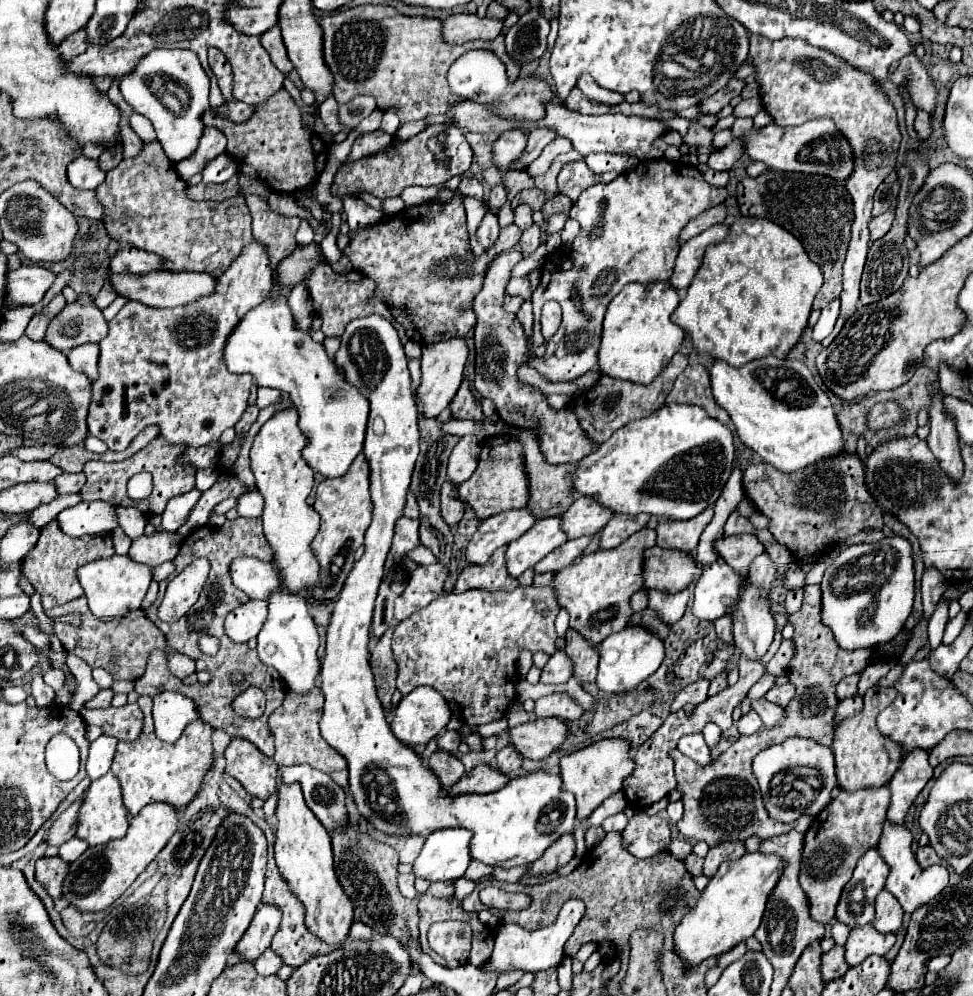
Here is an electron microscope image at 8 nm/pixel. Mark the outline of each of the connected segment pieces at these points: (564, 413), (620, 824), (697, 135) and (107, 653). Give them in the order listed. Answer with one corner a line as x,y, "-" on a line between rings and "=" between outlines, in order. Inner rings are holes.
514,251
500,253
500,257
496,257
490,263
488,273
484,277
484,287
474,299
474,311
478,317
474,331
474,343
476,343
474,389
482,397
494,399
498,415
508,425
542,429
544,433
540,437
540,449
546,455
548,463
576,463
584,459
588,453
592,453
596,445
592,445
592,441
584,437
584,431
580,429
580,423
576,421
572,409
554,411
536,387
526,385
516,377
516,367
526,359
526,335
516,315
510,315
502,309
502,301
504,301
506,283
510,279
510,271
520,259
522,257
518,257
518,253
=
620,811
620,813
612,815
612,817
608,817
608,819
602,823
602,829
604,829
606,833
610,833
610,831
624,831
626,823
628,823
628,817
626,817
624,811
=
692,123
688,127
688,135
684,137
684,143
686,145
692,145
692,147
702,147
702,145
708,145
710,151
716,151
716,147
712,147
712,131
708,127
702,127
698,123
=
78,597
70,603
52,607
46,615
54,621
56,637
60,639
60,643
66,651
78,655
90,667
102,667
102,669
110,671
116,681
122,681
122,679
134,681
134,679
142,677
146,671
146,665
148,665
150,651
154,651
154,649
168,651
164,633
146,617
146,613
142,609
128,613
128,617
118,617
116,621
96,621
96,617
92,617
92,613
88,609
86,597
-
70,613
80,615
80,625
72,625
66,621
66,615
70,615

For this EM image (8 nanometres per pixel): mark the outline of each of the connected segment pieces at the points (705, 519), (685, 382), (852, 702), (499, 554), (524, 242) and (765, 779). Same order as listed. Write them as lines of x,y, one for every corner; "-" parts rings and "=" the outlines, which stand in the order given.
704,509
704,513
692,517
692,521
660,521
656,527
656,543
666,549
692,551
698,545
704,527
712,521
712,515
712,509
=
700,363
688,365
684,369
684,373
674,381
674,387
672,387
670,395
666,397
666,405
668,403
694,403
694,405
704,407
706,413
710,417
718,419
720,423
730,421
728,413
714,403
708,369
=
854,695
852,699
844,699
844,701
838,703
834,721
838,723
838,721
842,721
842,719
846,719
846,717
850,717
850,715
856,715
856,713
860,713
860,711
862,711
862,697
860,697
860,695
=
506,545
496,549
490,557
488,563
484,565
466,565
464,571
460,573
454,589
456,591
466,591
466,589
506,589
512,591
518,587
518,579
508,577
508,569
504,569
504,553
=
532,223
532,227
528,227
524,233
522,233
522,239
520,239
520,247
522,247
522,255
530,255
532,251
536,251
536,247
540,245
540,227
538,223
=
790,737
786,739
784,743
778,743
778,745
772,745
764,751
760,751
756,757
754,757
754,763
752,763
752,773
760,785
760,793
762,793
762,801
764,801
764,807
768,809
768,815
774,819
774,821
780,821
780,823
792,823
796,821
800,815
810,815
810,817
816,817
830,801
832,801
832,795
830,797
816,797
814,803
802,811
798,809
788,809
786,805
778,805
778,801
772,801
772,795
770,795
770,781
776,773
784,771
784,769
792,769
794,765
808,765
808,767
816,767
822,775
828,775
830,777
830,789
836,787
836,773
834,773
834,757
832,757
832,749
830,747
822,747
818,745
816,741
812,739
802,739
802,737

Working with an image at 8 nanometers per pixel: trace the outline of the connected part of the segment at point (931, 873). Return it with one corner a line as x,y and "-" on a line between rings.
888,821
884,823
878,851
884,857
884,861
890,865
886,889
900,901
906,913
914,913
920,905
926,905
928,901
932,901
948,883
948,869
944,865
930,865
928,869
922,869
920,863
914,859
910,843
912,843
912,833
904,825
890,825

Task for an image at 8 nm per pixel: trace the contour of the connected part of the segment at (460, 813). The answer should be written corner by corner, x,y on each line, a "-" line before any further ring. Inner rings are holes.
370,315
362,319
354,319
348,323
342,345
336,353
336,367
344,373
344,379
348,379
348,385
356,387
370,403
370,412
366,429
366,441
364,441
364,455
370,461
370,493
374,503
374,517
372,523
364,535
364,555
354,563
352,571
348,573
344,587
334,601
332,607
332,621
328,627
326,637
326,655
320,667
322,675
322,691
324,691
324,715
320,719
320,731
322,737
328,741
330,747
334,747
340,755
346,757
348,769
350,769
350,787
348,791
354,797
356,809
362,817
366,817
374,829
388,833
388,835
428,835
438,831
440,827
466,827
472,831
470,841
470,857
478,859
486,865
528,865
536,861
554,841
558,841
564,833
570,833
574,829
574,817
576,817
576,803
574,795
560,789
562,779
560,775
550,775
546,771
532,771
526,777
512,779
506,787
500,791
478,795
478,793
466,793
466,795
448,795
444,787
440,785
440,779
432,775
432,771
424,765
420,755
406,747
402,741
394,737
390,731
382,703
376,695
374,687
374,675
368,663
368,637
370,637
370,621
374,611
376,593
384,575
384,561
390,551
390,543
394,537
394,525
396,519
402,517
404,505
406,505
406,493
412,477
412,469
418,457
418,441
420,441
420,429
418,429
418,405
416,397
410,387
410,373
408,373
408,359
404,355
404,347
400,345
398,333
390,321
386,321
380,315
-
376,419
384,419
384,433
374,433
373,424
-
558,803
558,815
544,815
548,805

